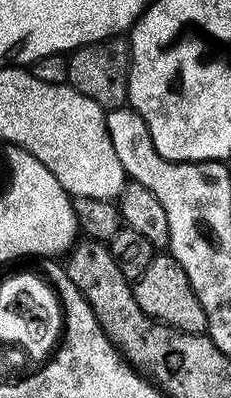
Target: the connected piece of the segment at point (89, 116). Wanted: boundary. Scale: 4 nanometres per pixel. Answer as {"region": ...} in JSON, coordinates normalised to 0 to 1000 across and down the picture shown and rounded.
{"region":[[[312,221],[255,234],[255,244],[273,254],[281,284],[238,289],[238,304],[221,309],[221,334],[203,334],[221,344],[152,349],[121,377],[160,399],[177,399],[177,410],[195,410],[212,430],[229,430],[273,477],[303,485],[312,497],[498,505],[532,482],[532,467],[554,462],[558,447],[489,379],[489,359],[476,357],[459,319],[459,281],[420,259],[403,259],[403,249]]]}

